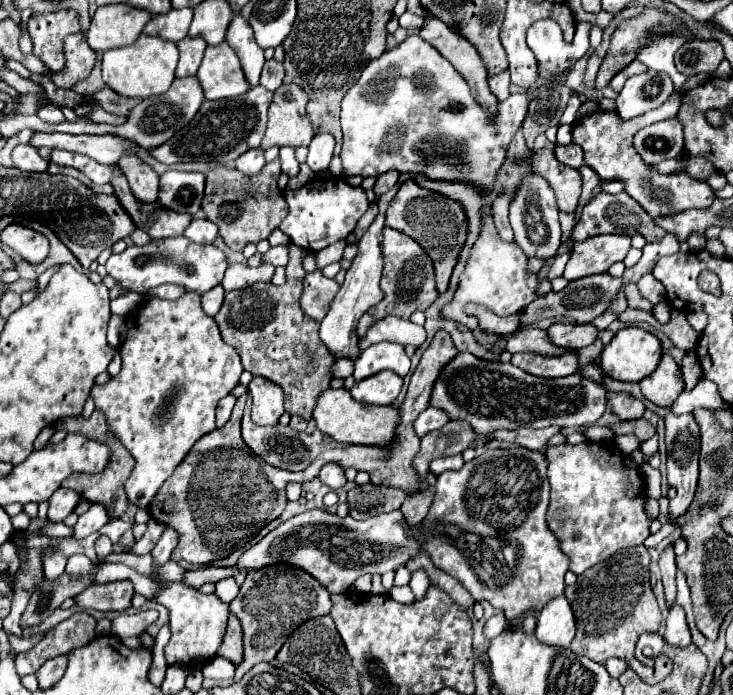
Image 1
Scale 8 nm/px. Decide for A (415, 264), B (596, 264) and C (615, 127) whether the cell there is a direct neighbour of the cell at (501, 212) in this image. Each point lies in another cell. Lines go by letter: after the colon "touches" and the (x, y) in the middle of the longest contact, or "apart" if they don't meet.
A: apart
B: apart
C: apart

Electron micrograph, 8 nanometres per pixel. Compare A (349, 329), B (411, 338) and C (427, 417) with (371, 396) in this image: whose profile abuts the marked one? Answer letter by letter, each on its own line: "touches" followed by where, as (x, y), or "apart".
A: apart
B: apart
C: apart

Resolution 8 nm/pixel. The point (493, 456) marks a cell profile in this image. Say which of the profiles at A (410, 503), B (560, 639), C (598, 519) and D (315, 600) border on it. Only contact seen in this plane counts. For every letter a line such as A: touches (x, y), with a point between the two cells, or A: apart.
A: touches (423, 518)
B: touches (550, 601)
C: touches (546, 513)
D: touches (294, 566)

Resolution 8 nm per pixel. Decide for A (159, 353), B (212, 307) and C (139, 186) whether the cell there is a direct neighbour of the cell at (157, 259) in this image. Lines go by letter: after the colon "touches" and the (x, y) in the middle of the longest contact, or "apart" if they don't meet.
A: touches (194, 292)
B: touches (210, 289)
C: apart

